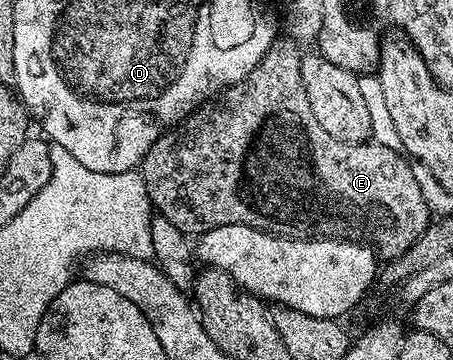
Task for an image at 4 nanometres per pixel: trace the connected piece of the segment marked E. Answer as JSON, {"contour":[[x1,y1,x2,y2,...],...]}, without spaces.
{"contour":[[277,36,275,43,266,51,266,55,262,55,258,67,254,67,254,71,250,71,250,75,246,75,246,79,229,85,227,89,217,93,211,101,204,102,200,108,189,113,179,125,163,133,152,144,150,151,138,166,138,172,144,178,148,198,152,200,153,206,161,216,164,216,174,227,180,228,187,235,199,235,214,227,245,225,261,229,263,233,275,233,281,237,299,237,301,239,339,237,345,241,359,241,371,245,373,250,384,259,402,255,430,228,430,221,428,221,430,210,423,197,422,187,419,186,416,178,413,162,403,152,385,145,342,143,342,139,334,139,334,135,329,135,318,124,318,119,314,119,314,110,310,107,310,99,306,99,306,87,302,83,302,50,300,49,301,46,291,37]]}

